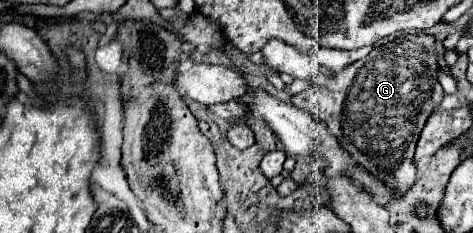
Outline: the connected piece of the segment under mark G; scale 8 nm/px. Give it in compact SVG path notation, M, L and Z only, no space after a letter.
M417 32L399 36L393 42L373 48L365 58L349 64L337 74L321 66L321 74L313 80L313 88L309 88L303 98L317 98L317 120L325 120L325 124L329 124L333 136L341 140L341 146L353 156L353 160L357 160L357 164L369 168L373 176L389 180L389 184L393 184L393 188L397 188L399 192L405 192L415 182L417 174L417 168L413 164L415 144L427 118L441 104L443 96L445 94L439 84L437 40L431 34Z

